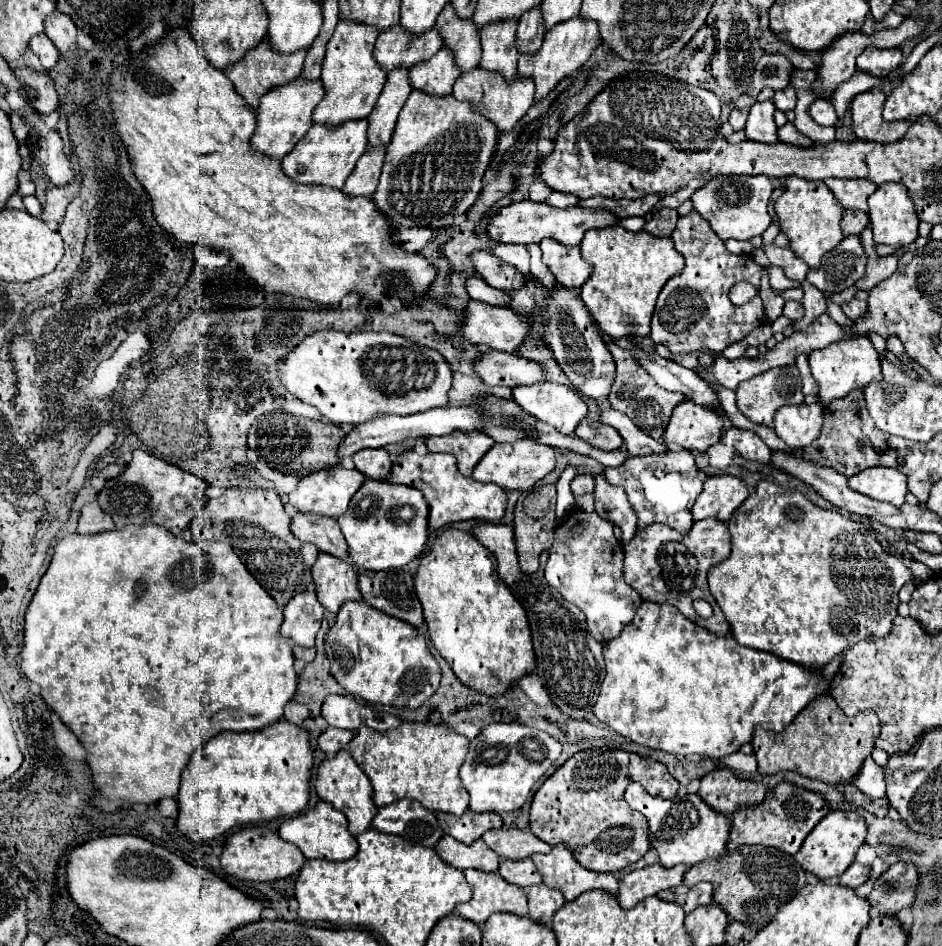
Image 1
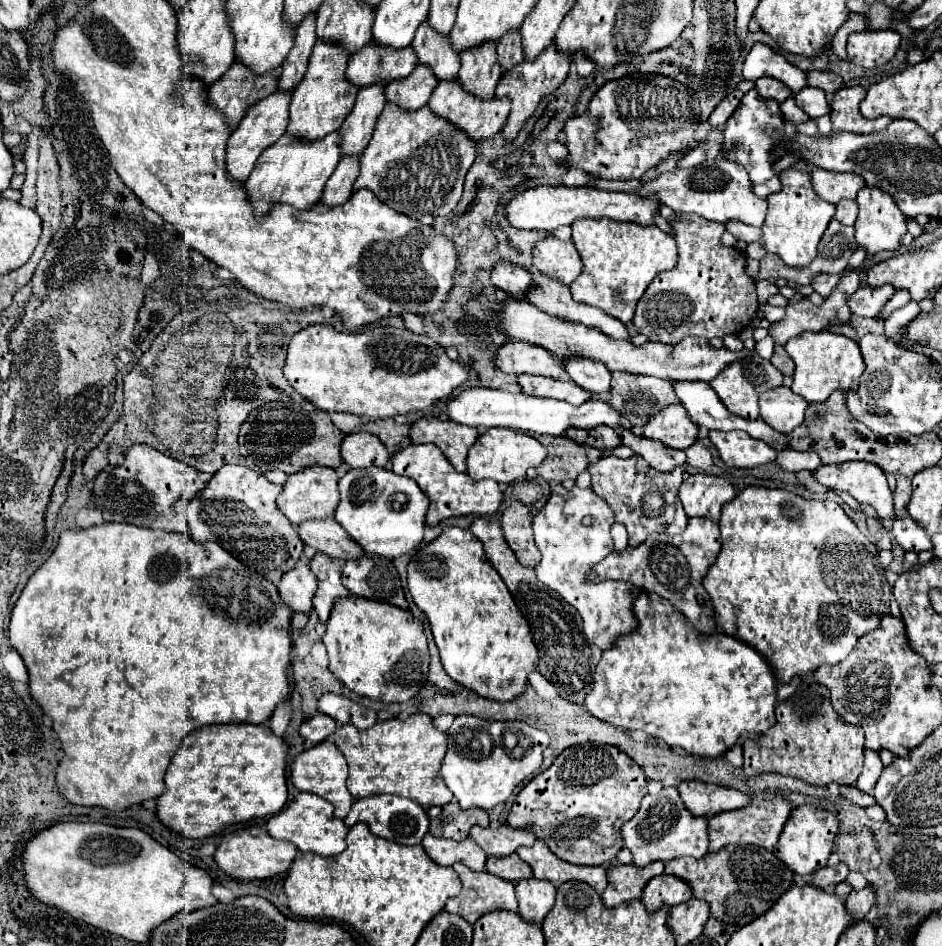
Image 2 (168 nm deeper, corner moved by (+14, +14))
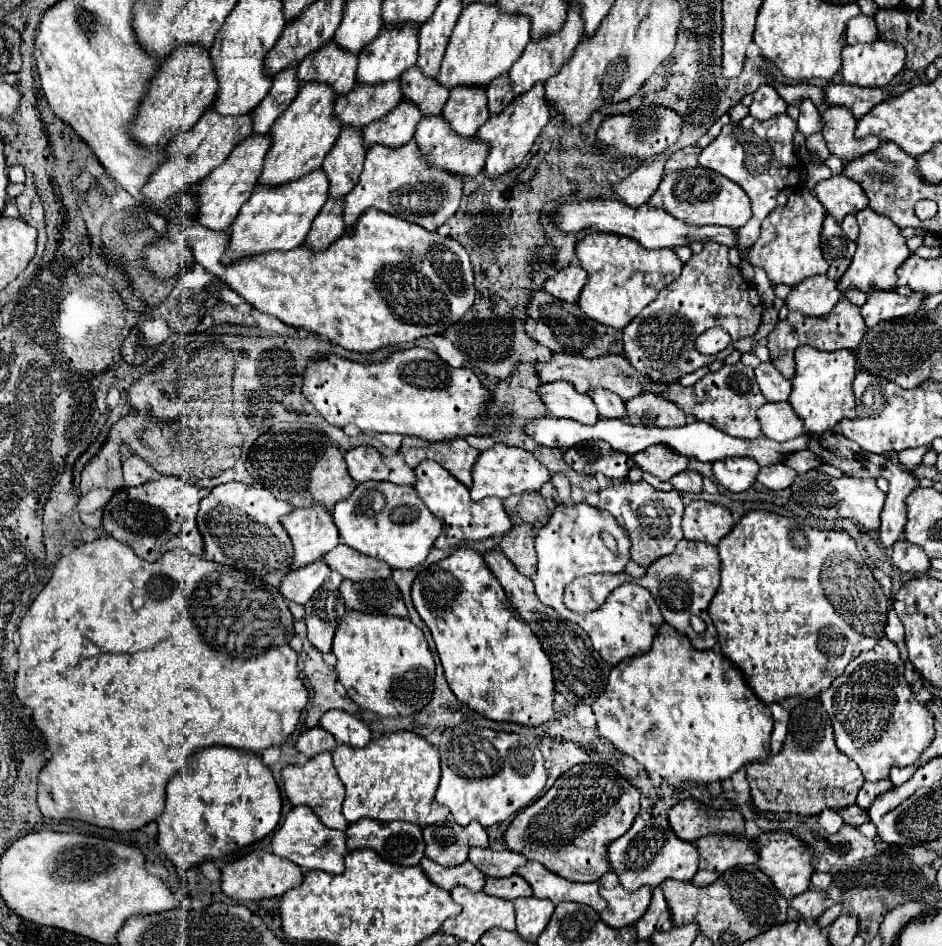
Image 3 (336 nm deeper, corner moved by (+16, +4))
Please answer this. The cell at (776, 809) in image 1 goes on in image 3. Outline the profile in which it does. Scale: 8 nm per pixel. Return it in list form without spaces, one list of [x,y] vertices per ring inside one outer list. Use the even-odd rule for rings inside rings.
[[[704,836],[704,840],[696,840],[698,856],[700,856],[700,866],[698,872],[692,878],[692,884],[698,888],[710,886],[712,882],[718,880],[720,874],[724,874],[728,868],[734,866],[744,866],[744,864],[756,864],[756,850],[750,848],[750,840],[724,840],[724,836]]]

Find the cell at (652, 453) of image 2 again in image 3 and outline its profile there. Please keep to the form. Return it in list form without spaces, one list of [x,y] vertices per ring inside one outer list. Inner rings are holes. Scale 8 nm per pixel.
[[[680,472],[680,476],[670,480],[678,492],[702,492],[702,476],[698,472]]]

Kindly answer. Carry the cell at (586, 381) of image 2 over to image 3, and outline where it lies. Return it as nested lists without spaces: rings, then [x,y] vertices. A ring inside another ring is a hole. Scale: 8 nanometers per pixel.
[[[600,388],[600,392],[588,392],[588,394],[594,400],[602,418],[626,418],[626,406],[620,400],[620,396],[608,392],[606,388]]]

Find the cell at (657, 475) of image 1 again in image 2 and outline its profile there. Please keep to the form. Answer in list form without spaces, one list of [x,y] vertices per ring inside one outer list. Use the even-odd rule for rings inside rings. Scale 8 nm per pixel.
[[[604,456],[598,462],[590,462],[588,470],[592,474],[592,490],[610,504],[616,514],[616,522],[626,526],[630,546],[642,544],[652,532],[666,532],[674,536],[686,528],[688,516],[678,502],[678,486],[682,484],[684,474],[682,466],[676,466],[672,472],[658,472],[638,456],[628,460]]]

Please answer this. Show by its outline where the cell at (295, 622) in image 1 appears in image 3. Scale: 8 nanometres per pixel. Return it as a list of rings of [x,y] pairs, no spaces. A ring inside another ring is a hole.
[[[316,562],[316,564],[308,564],[304,568],[298,568],[294,572],[290,572],[282,586],[280,592],[284,594],[286,600],[298,602],[298,604],[306,604],[312,594],[330,578],[330,568],[326,562]]]

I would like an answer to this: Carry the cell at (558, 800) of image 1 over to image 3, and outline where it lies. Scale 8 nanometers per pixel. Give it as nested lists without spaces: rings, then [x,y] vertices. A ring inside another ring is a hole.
[[[578,764],[564,772],[536,804],[508,826],[504,840],[512,852],[540,862],[570,882],[598,882],[608,872],[608,844],[626,834],[640,812],[640,792],[608,764]]]

